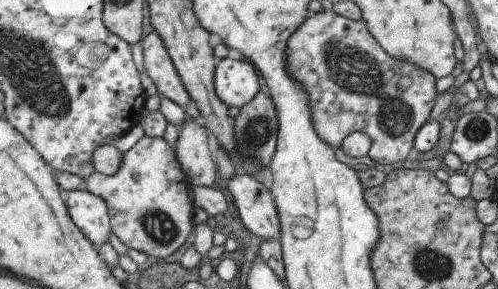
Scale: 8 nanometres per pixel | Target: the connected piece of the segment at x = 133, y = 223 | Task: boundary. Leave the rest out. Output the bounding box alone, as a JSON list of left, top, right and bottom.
[82,137,195,260]

